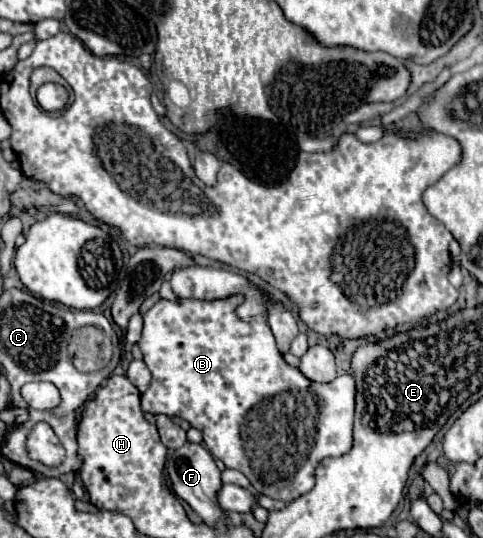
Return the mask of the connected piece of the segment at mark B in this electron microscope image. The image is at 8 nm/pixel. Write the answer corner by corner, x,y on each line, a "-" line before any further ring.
231,296
225,300
213,300
213,302
205,302
205,300
179,300
179,302
169,302
169,300
159,300
153,308
149,308
143,314
143,340
139,342
139,346
143,346
143,362
147,364
149,372
151,372
151,384
145,390
145,394
141,394
141,410
143,412
151,412
151,414
165,414
165,416
179,416
183,420
187,420
193,428
197,428
203,434
205,446
207,450
213,454
213,458
221,460
227,468
239,470
243,472
251,486
263,494
269,496
273,500
281,500
285,504
293,502
295,498
303,496
305,492
309,492
315,486
315,468
317,464
327,458
327,456
343,456
351,450
353,446
353,410
355,410
355,380
351,374
341,374
337,376
333,382
329,384
315,384
311,380
307,380
297,368
289,366
281,352
277,350
273,332
267,324
267,316
259,316
251,322
241,322
235,316
235,308
239,306
243,298
241,296

